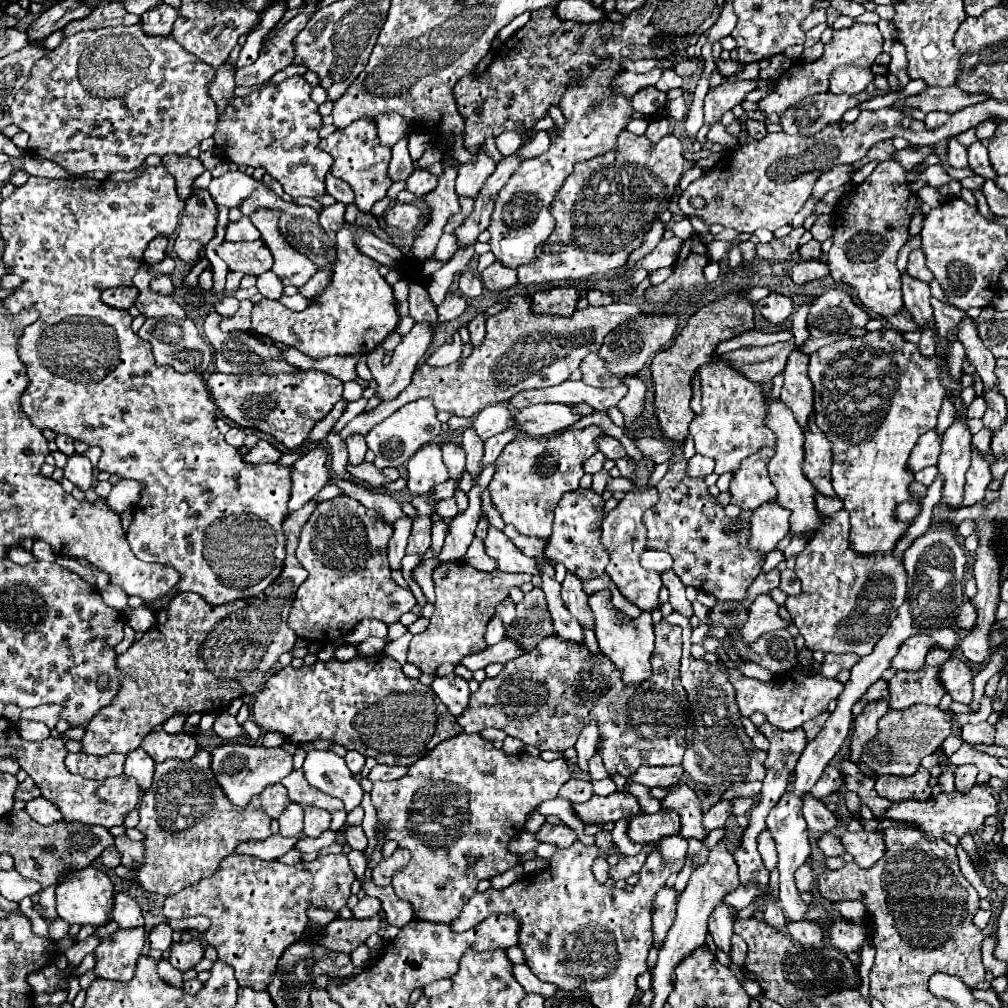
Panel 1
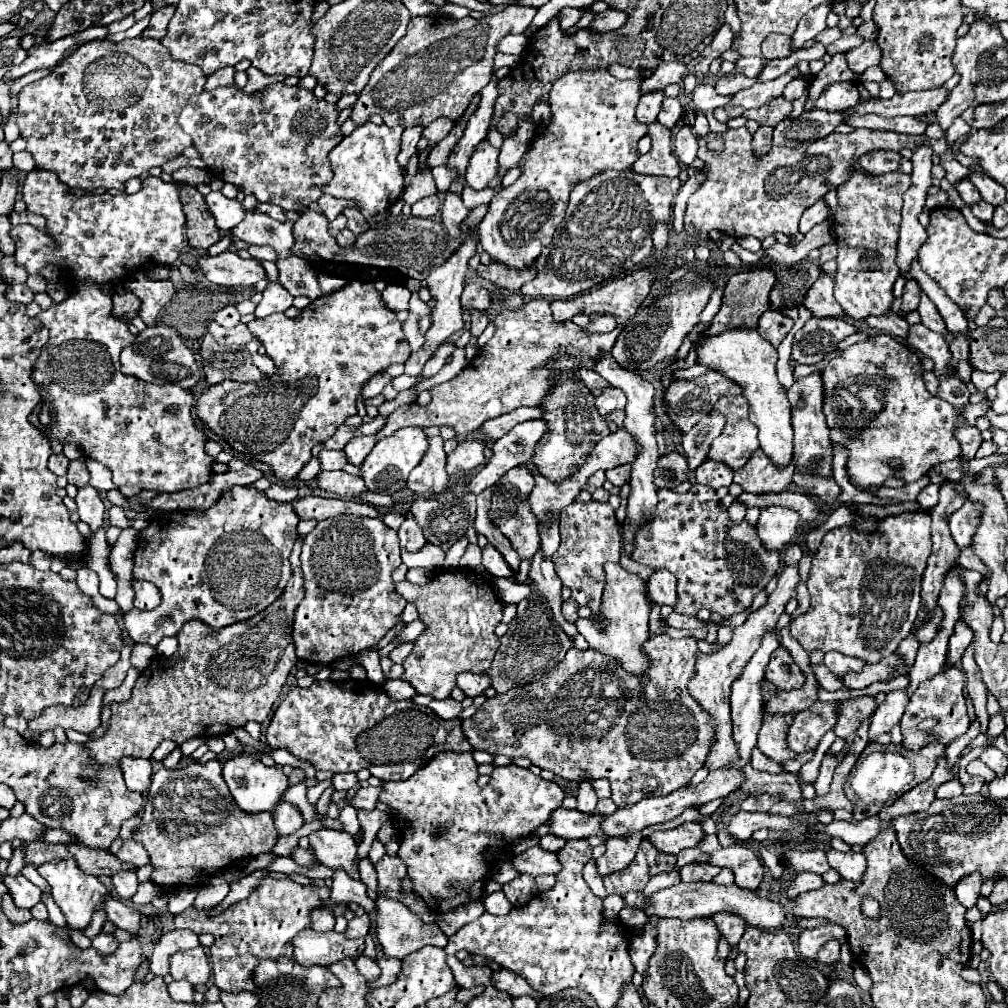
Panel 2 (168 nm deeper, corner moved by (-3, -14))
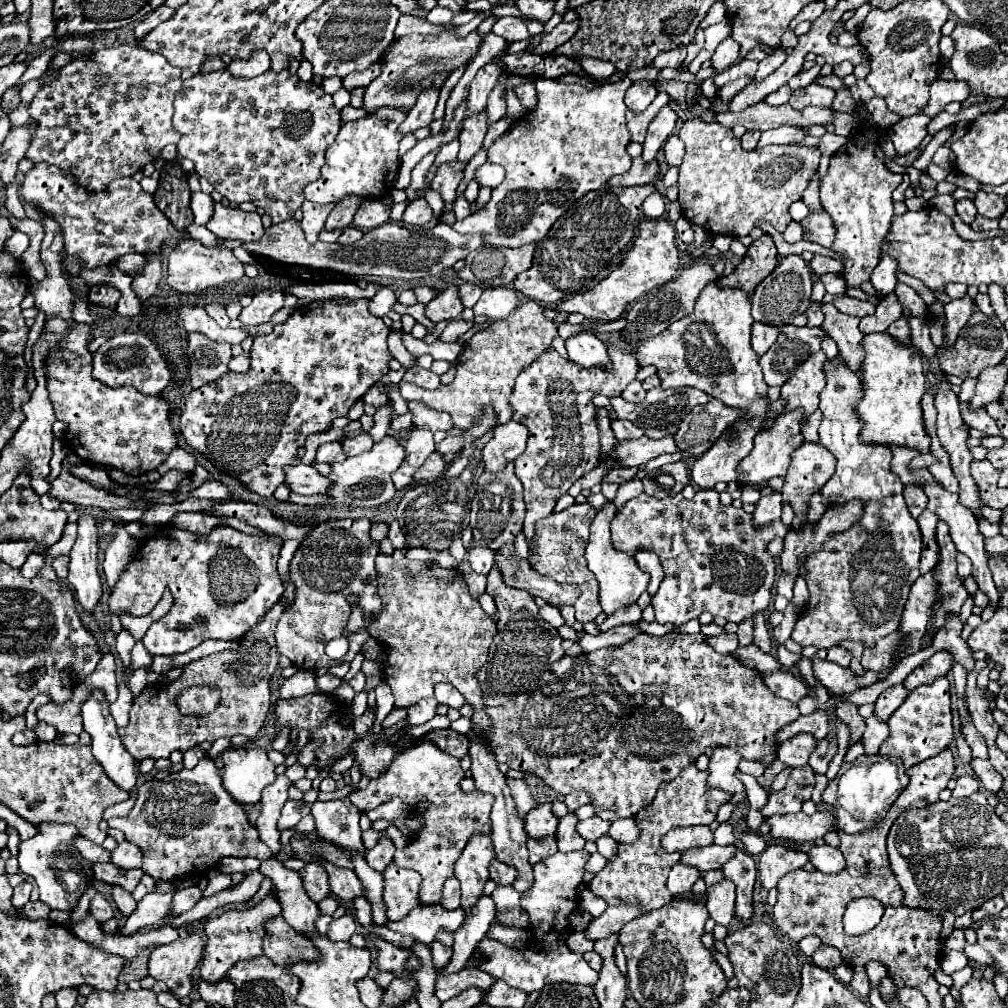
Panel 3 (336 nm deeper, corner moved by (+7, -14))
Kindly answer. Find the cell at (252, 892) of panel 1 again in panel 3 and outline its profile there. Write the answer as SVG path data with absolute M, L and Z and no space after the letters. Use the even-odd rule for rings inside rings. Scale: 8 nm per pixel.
M270 890L264 900L260 900L256 906L246 908L246 910L228 910L222 916L210 918L206 922L206 936L208 942L204 946L204 956L200 962L200 976L206 982L220 982L224 980L224 976L228 974L228 970L238 962L238 960L248 960L248 958L256 958L262 952L262 942L264 942L264 934L266 934L266 922L280 916L282 914L282 906L278 902L278 896Z

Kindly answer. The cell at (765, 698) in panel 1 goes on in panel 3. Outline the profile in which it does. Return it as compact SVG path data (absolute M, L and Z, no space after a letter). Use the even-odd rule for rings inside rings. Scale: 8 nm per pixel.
M798 734L796 738L788 738L788 742L782 742L778 746L778 758L790 768L804 766L814 746L816 746L816 738L812 738L812 734Z

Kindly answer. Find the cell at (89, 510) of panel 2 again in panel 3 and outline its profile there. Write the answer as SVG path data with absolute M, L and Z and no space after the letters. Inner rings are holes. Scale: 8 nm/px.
M80 510L78 518L78 538L70 552L70 572L68 584L74 588L78 602L92 612L94 604L102 596L102 584L96 570L98 554L98 526L88 510Z

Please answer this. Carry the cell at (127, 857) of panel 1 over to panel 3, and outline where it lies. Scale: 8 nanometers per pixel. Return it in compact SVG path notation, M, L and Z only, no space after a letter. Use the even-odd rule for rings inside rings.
M128 840L118 842L116 848L112 850L110 862L114 866L120 866L120 868L126 868L126 870L128 868L140 868L142 866L142 850Z

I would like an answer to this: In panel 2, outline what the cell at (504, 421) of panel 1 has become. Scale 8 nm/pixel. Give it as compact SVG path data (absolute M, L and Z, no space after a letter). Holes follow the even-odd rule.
M474 440L460 442L456 450L448 454L448 462L446 462L448 476L454 476L458 472L470 472L482 466L482 462L486 462L484 448L486 446L482 446L482 442L474 442Z

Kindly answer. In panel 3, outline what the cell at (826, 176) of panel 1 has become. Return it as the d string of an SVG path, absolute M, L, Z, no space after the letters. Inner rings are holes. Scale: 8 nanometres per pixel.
M792 220L790 224L788 224L788 228L784 230L784 240L786 242L798 242L798 240L802 240L802 230L800 230L800 222L796 222L796 220Z

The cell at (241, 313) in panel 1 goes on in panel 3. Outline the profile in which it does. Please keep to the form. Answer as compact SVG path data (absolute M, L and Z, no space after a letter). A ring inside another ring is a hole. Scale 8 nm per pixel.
M180 306L178 308L182 324L188 332L200 332L214 342L228 342L228 344L242 344L248 338L244 328L220 328L202 306Z

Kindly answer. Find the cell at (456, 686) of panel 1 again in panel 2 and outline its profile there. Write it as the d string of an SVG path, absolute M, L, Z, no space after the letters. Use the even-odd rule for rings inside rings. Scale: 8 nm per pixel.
M446 698L446 700L432 700L430 710L442 720L452 720L452 718L458 718L462 706L460 706L460 702L456 702L452 698Z

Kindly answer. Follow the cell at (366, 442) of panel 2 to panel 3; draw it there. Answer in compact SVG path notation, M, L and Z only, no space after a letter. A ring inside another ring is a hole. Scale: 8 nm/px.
M362 432L358 436L348 436L346 440L342 440L342 448L344 448L346 456L358 456L358 454L370 450L372 444L374 444L374 440L370 438L368 432Z

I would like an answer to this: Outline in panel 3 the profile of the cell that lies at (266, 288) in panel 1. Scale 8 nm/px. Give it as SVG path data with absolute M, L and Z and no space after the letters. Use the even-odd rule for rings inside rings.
M262 290L254 296L252 304L240 312L240 322L244 326L264 324L270 316L284 306L284 294L278 290Z

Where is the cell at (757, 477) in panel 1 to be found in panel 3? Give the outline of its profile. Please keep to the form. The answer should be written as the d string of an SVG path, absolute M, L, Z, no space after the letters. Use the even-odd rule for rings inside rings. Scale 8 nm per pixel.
M792 410L788 414L782 414L774 426L760 430L760 434L756 434L752 454L748 454L748 458L740 460L738 484L760 486L760 484L766 484L772 476L786 474L786 468L790 464L790 454L804 442L802 434L800 434L800 420L802 420L802 410Z

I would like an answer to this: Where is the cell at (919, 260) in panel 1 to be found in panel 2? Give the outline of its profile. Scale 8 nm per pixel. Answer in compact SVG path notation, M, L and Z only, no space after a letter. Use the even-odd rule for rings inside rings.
M910 280L910 282L906 282L906 286L904 286L902 306L900 306L898 316L902 316L902 318L904 318L908 312L916 310L918 302L920 302L920 288L918 288L918 282L916 282L916 280Z

